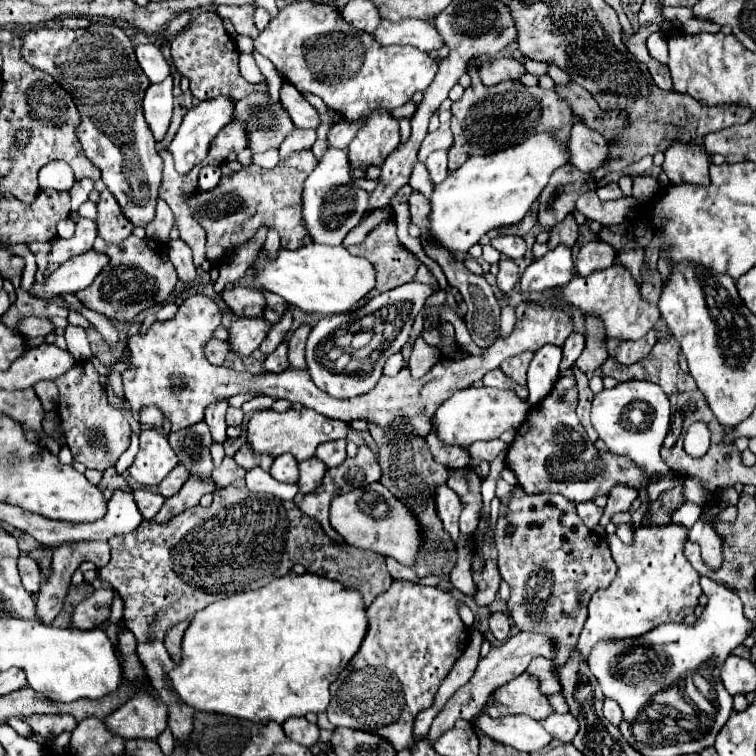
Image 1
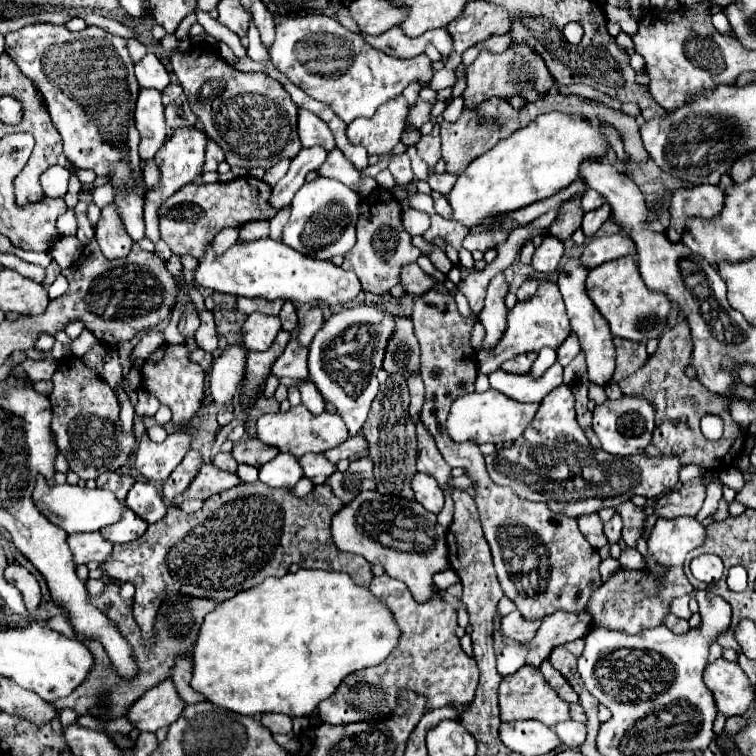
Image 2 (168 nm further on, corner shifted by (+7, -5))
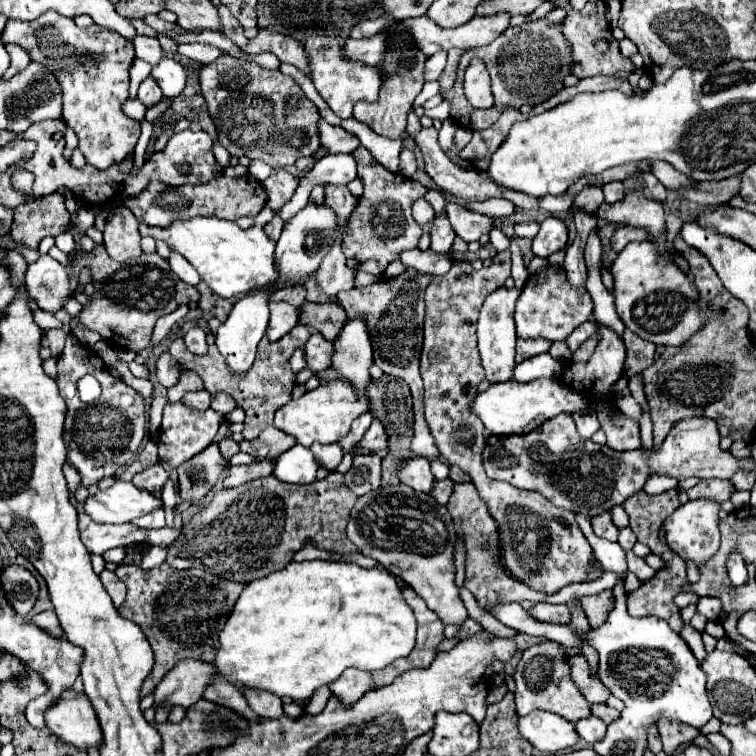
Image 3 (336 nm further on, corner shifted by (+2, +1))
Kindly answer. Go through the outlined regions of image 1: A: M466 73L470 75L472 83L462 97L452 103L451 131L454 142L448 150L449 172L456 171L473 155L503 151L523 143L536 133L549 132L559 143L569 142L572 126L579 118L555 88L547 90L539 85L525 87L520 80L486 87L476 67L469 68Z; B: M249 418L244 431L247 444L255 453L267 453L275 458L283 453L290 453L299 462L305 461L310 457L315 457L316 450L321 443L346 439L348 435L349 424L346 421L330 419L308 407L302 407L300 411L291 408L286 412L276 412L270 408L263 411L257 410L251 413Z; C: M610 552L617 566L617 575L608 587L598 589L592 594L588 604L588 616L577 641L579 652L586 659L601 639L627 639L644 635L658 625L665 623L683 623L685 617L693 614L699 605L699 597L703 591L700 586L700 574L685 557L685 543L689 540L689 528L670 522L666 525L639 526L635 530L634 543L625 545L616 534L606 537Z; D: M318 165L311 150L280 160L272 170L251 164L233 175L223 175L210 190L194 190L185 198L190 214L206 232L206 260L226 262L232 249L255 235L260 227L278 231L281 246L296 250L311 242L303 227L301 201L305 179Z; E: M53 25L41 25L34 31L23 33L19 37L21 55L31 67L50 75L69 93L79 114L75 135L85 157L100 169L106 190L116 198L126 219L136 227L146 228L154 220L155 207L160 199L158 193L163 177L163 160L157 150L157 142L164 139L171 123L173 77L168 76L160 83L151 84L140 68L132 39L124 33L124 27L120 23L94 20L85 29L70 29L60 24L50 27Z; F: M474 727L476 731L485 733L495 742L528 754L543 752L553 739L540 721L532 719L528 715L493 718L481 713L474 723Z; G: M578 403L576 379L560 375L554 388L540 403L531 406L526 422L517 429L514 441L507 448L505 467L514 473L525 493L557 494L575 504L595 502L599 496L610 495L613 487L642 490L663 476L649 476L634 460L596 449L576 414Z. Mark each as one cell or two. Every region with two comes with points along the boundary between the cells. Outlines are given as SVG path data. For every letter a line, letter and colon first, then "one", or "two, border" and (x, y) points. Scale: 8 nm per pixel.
A: one
B: one
C: one
D: one
E: two, border (151, 84), (145, 89), (142, 99), (142, 114), (150, 134), (157, 141)
F: one
G: one

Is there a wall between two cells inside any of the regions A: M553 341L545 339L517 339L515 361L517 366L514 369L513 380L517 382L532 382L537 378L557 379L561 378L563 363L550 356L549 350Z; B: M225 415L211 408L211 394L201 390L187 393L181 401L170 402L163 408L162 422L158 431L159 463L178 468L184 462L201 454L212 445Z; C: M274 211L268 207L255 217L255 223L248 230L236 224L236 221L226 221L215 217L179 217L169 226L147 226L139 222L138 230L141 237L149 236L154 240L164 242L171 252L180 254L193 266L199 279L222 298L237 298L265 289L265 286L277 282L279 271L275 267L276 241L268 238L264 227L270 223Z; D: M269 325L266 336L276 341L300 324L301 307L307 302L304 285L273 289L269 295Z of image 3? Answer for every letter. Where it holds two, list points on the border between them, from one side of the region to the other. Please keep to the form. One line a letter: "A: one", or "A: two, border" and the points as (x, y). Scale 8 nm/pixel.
A: two, border (548, 353), (536, 354), (517, 363)
B: two, border (181, 402), (200, 410), (208, 406), (210, 407)
C: one
D: two, border (270, 300), (288, 301), (300, 307)

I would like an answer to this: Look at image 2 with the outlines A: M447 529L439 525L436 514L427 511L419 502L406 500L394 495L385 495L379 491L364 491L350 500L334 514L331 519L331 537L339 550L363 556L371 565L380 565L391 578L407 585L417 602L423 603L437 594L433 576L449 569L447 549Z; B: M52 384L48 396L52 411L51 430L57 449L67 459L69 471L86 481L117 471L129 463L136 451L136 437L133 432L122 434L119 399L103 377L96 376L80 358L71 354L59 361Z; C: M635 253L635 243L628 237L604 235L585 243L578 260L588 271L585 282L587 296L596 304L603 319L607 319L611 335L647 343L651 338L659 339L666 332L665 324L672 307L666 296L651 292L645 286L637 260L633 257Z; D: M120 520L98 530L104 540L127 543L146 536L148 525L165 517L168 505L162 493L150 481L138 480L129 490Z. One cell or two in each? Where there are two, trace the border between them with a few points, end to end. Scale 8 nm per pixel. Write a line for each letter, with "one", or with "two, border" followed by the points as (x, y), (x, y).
A: one
B: one
C: two, border (632, 256), (630, 254), (621, 255), (592, 267), (588, 271)
D: two, border (126, 507), (130, 507), (148, 524)

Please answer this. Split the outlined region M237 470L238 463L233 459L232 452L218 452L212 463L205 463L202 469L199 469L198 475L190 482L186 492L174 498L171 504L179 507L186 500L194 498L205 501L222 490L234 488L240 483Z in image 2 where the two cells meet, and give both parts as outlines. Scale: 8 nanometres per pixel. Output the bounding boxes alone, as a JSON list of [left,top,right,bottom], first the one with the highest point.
[[212,451,238,473],[171,463,240,507]]

